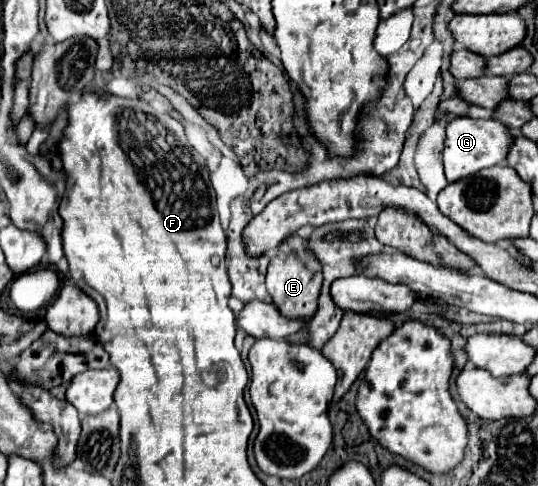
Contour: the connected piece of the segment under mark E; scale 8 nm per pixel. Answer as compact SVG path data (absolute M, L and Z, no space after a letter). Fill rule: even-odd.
M300 235L286 237L278 245L278 251L280 253L274 255L268 265L268 275L266 275L268 293L272 295L276 307L280 309L280 313L284 317L300 319L308 325L308 321L312 319L312 315L316 313L316 307L318 307L318 295L322 289L322 263L314 255L314 251L310 251L308 239L304 239Z

